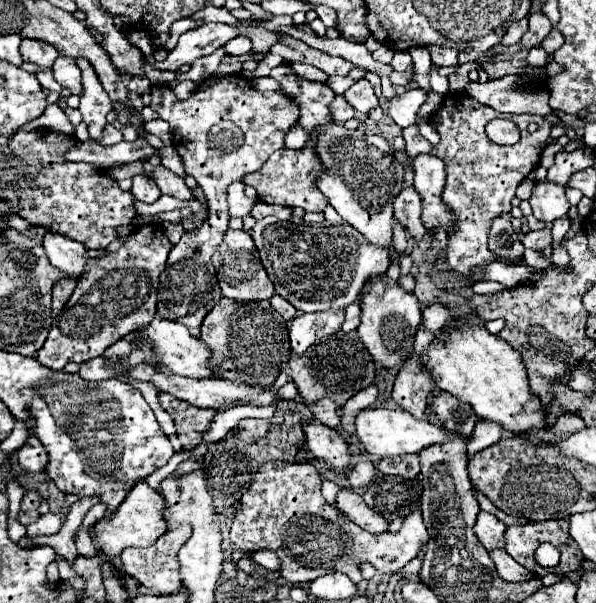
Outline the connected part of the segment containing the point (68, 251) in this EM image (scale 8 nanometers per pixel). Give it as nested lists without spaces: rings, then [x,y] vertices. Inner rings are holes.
[[[46,232],[44,250],[46,250],[50,262],[56,268],[60,268],[60,270],[64,270],[64,272],[68,272],[72,276],[82,274],[82,268],[86,264],[84,244],[80,244],[76,240],[68,240],[68,236]]]

